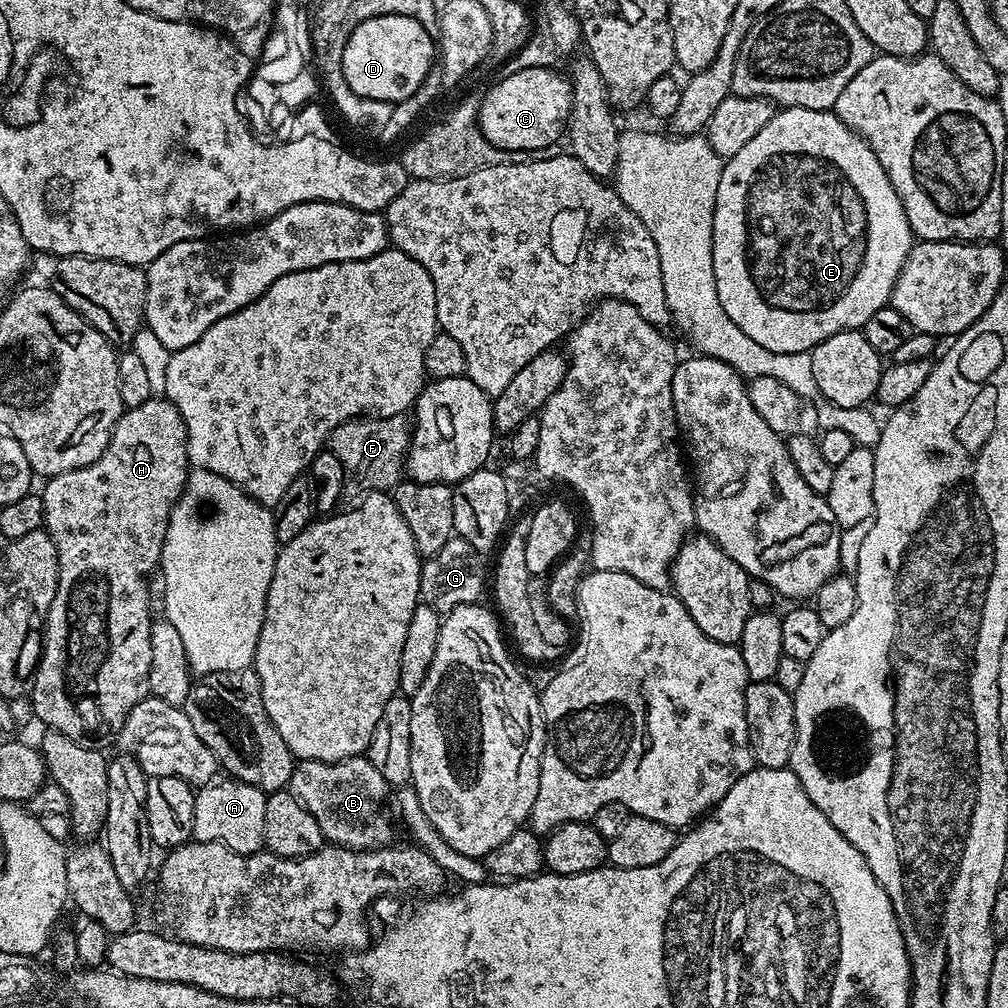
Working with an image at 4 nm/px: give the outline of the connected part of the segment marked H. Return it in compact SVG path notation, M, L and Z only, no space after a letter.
M153 398L142 402L142 406L134 406L127 409L120 415L120 421L114 426L110 442L102 454L90 466L70 470L66 474L47 477L42 497L44 500L44 525L43 527L50 534L50 538L56 544L58 550L58 590L54 594L54 602L48 611L48 623L44 630L44 642L40 654L40 663L36 665L36 675L32 681L30 701L32 700L32 712L45 725L45 729L66 734L66 738L74 738L83 741L84 732L80 729L80 712L76 709L76 700L83 696L89 696L96 703L96 708L100 711L100 716L104 719L106 727L112 734L119 733L120 727L126 722L130 710L138 706L150 695L148 683L150 682L150 626L154 619L152 613L152 596L148 593L148 576L160 563L162 546L166 538L166 526L172 513L172 507L184 493L184 487L188 481L190 471L190 461L188 459L188 435L186 426L182 422L182 414L167 398Z

